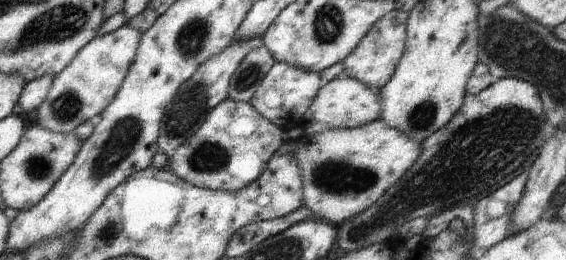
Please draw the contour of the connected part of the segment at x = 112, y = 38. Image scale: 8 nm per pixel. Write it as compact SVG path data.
M127 24L111 33L92 39L51 82L51 88L36 109L36 121L46 130L66 135L92 120L112 102L140 44L141 32Z

